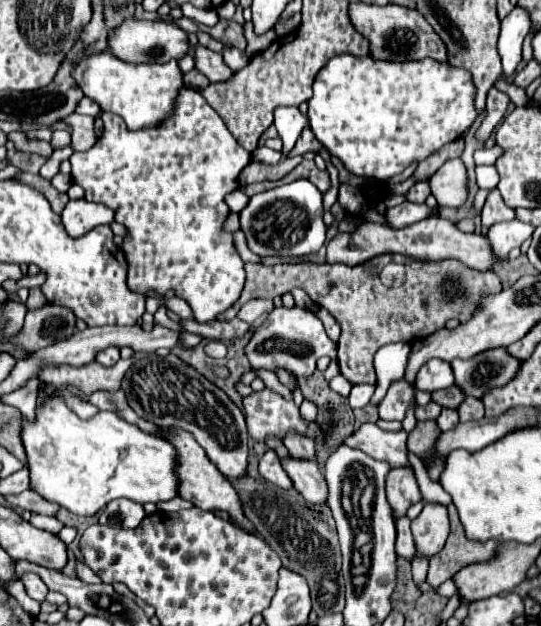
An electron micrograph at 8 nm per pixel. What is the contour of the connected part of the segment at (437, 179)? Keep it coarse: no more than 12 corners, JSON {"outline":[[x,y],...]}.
{"outline":[[450,159],[430,177],[440,207],[462,207],[468,173]]}

